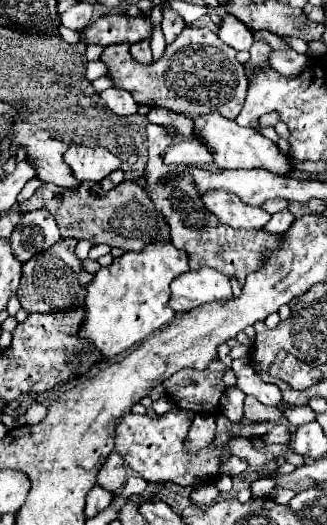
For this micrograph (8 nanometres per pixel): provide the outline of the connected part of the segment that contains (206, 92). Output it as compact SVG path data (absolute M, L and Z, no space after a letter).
M185 27L179 37L167 45L163 57L149 65L137 63L129 51L129 43L105 47L101 61L109 67L115 87L127 89L139 105L163 107L183 113L189 119L219 111L227 119L235 119L243 107L247 93L245 67L237 61L237 51L227 47L211 29Z

